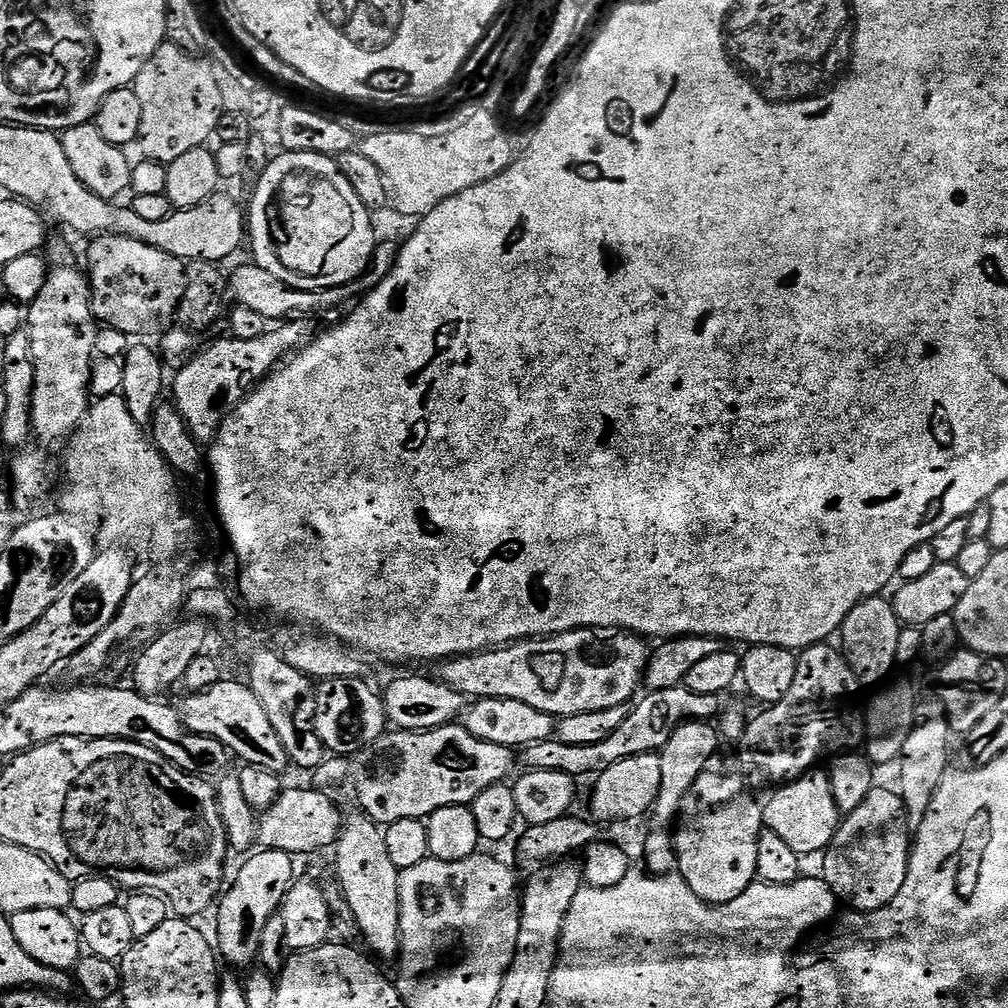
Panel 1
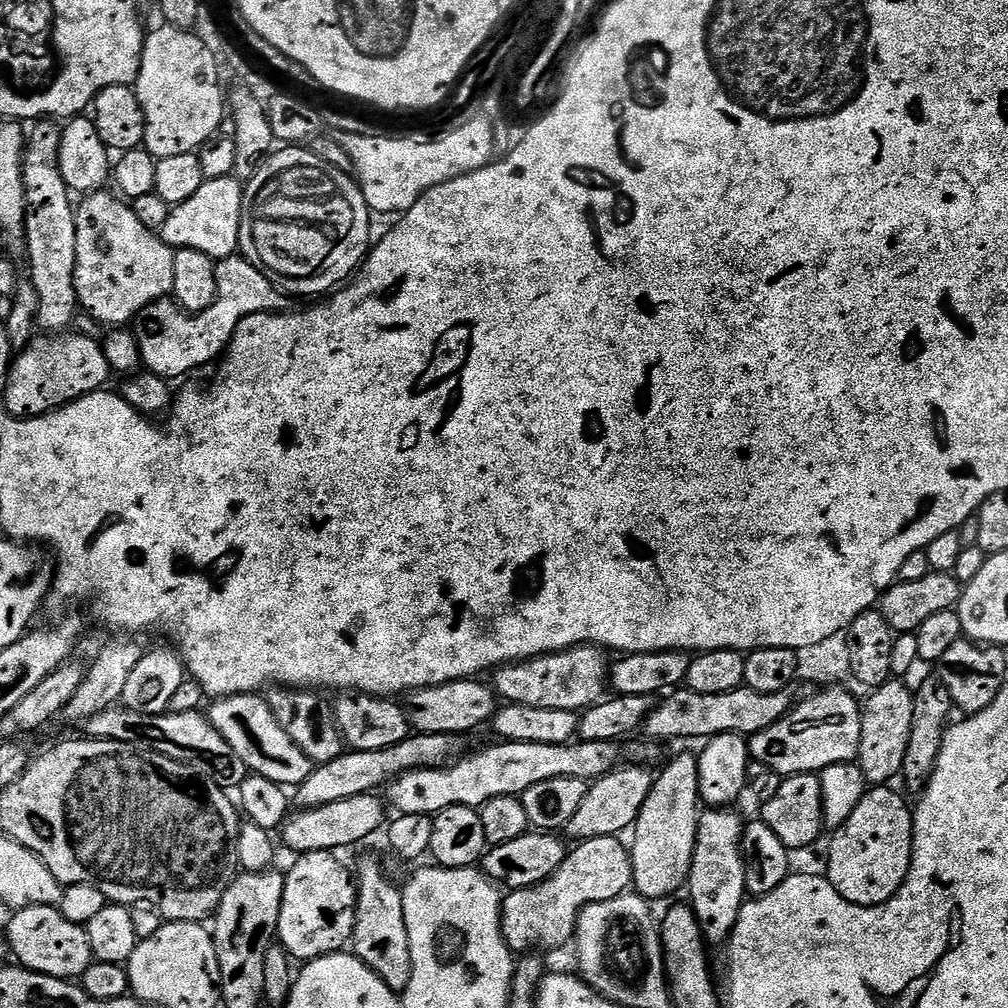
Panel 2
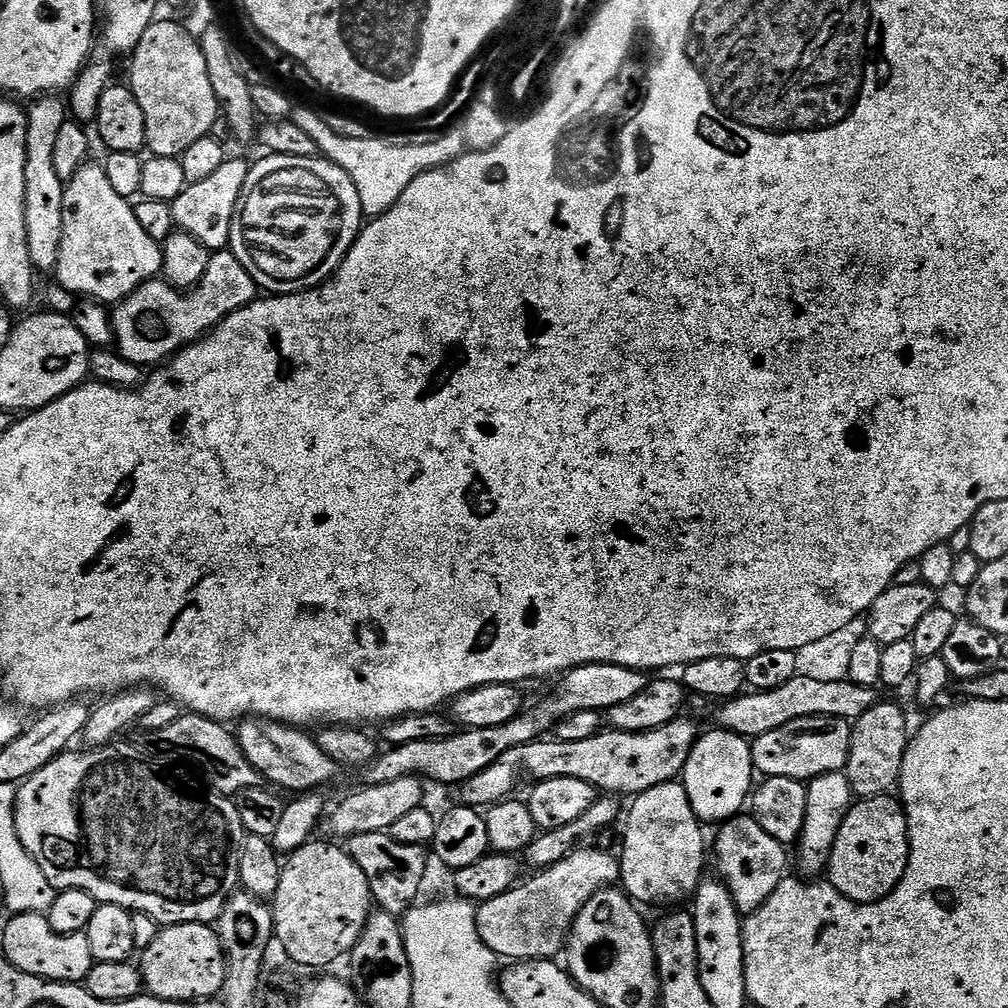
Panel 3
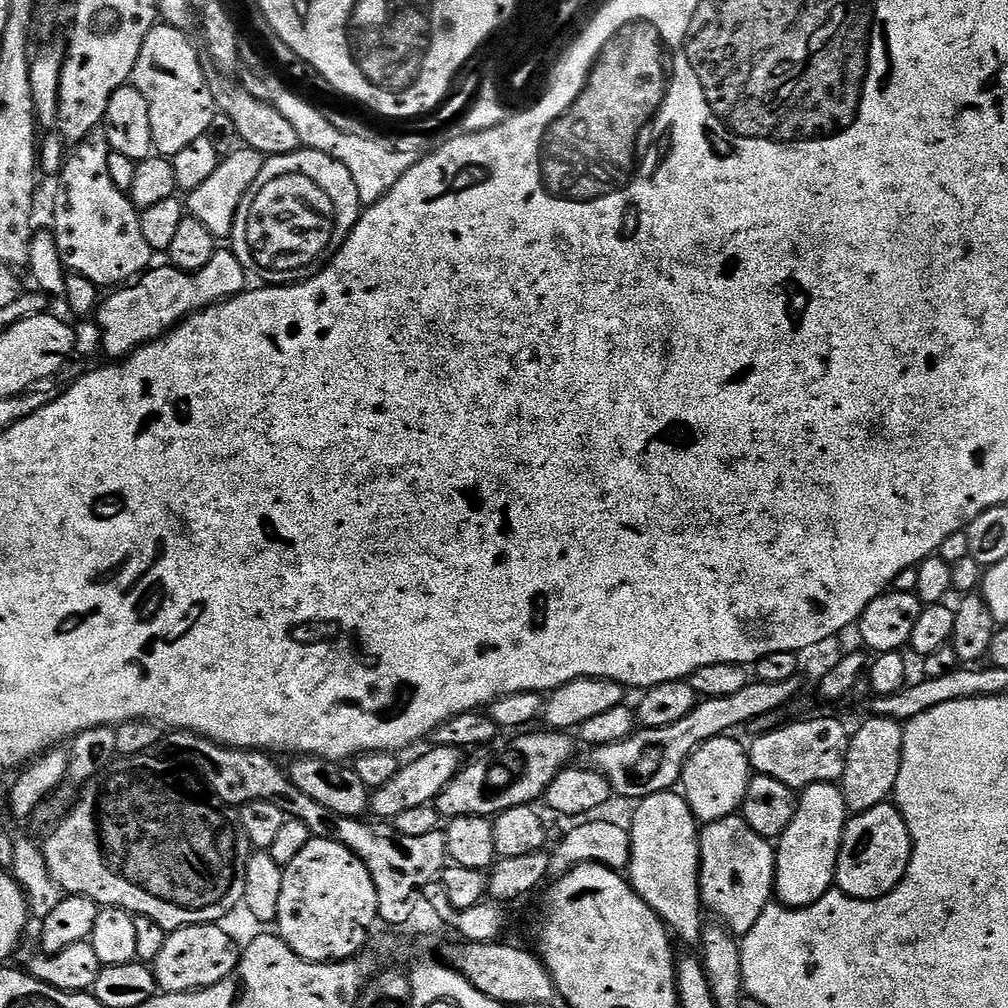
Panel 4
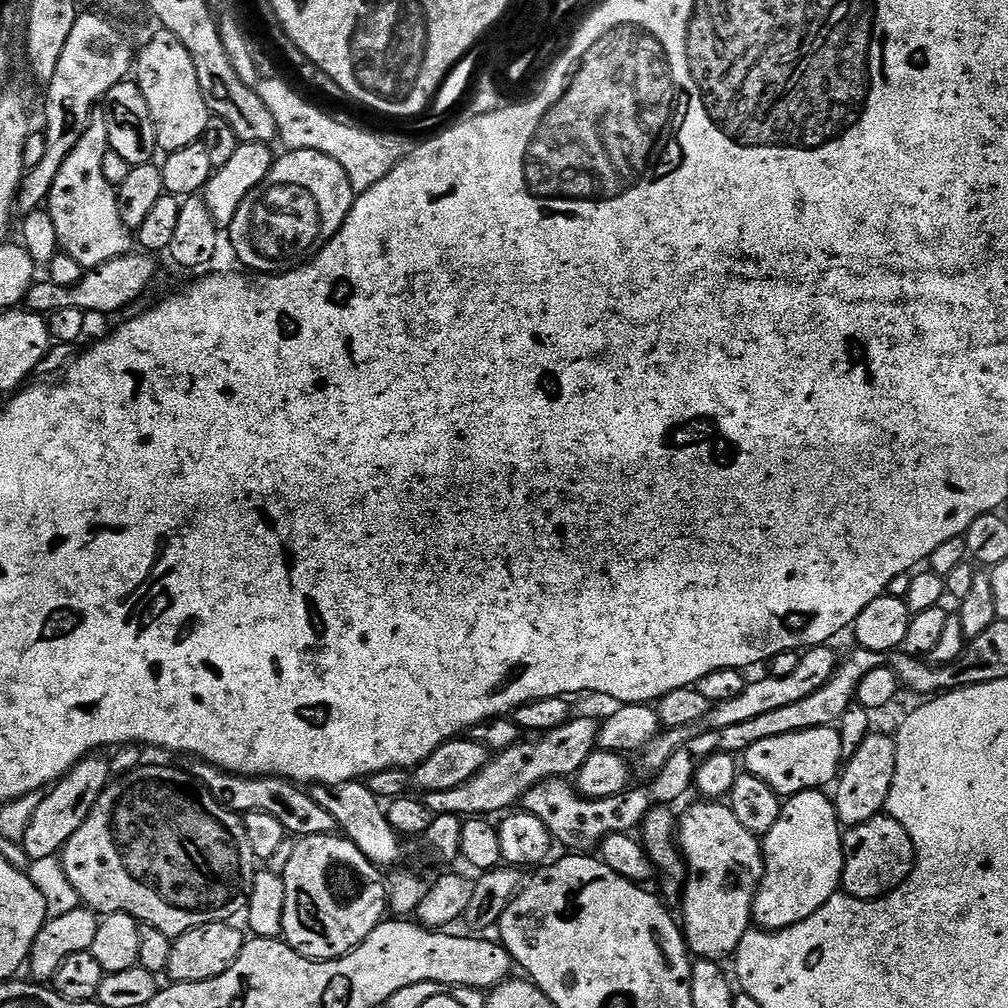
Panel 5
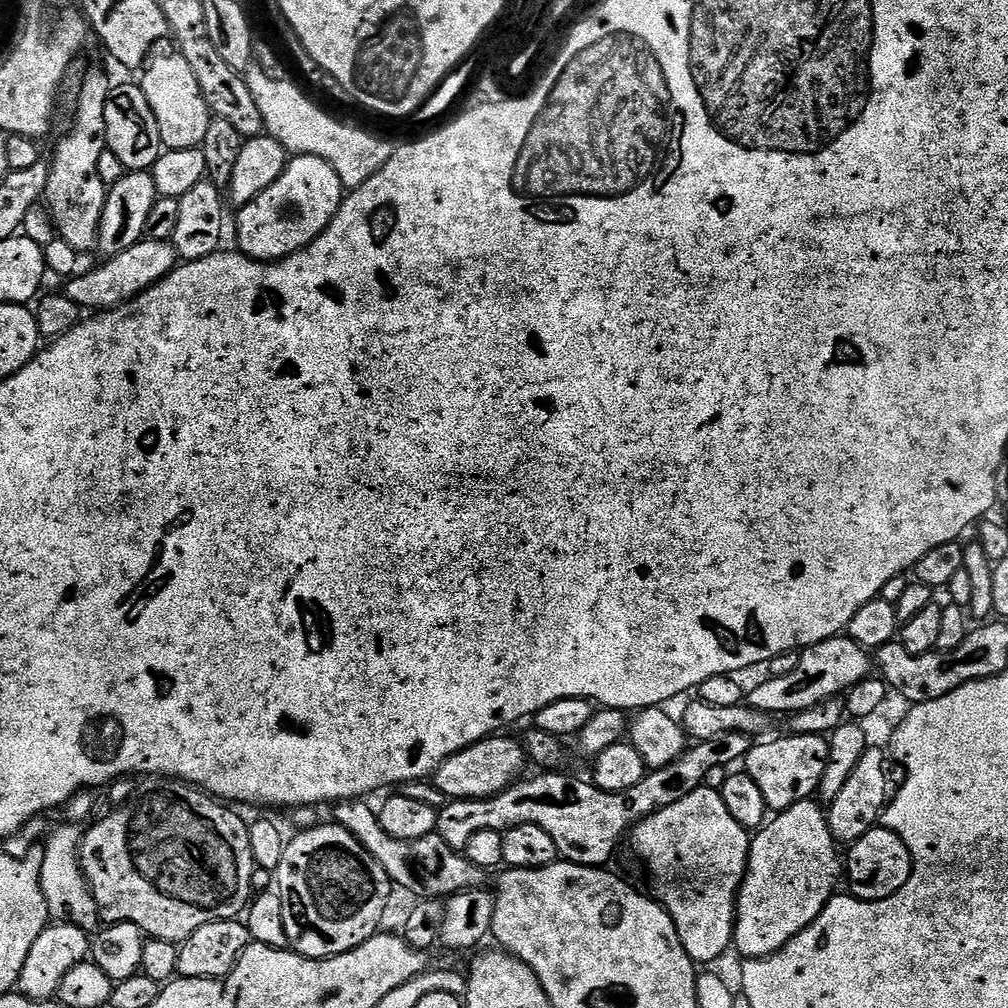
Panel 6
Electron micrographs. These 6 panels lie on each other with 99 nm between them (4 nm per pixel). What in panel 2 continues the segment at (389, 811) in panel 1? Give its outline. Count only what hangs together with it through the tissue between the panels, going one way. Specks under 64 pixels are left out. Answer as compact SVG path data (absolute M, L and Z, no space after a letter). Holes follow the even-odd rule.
M495 742L481 752L469 751L442 768L419 768L398 776L387 785L386 800L400 814L432 816L450 806L479 809L480 805L499 796L523 797L530 786L550 782L550 778L578 778L585 782L600 779L621 763L620 752L613 742L573 742L570 744L513 744Z

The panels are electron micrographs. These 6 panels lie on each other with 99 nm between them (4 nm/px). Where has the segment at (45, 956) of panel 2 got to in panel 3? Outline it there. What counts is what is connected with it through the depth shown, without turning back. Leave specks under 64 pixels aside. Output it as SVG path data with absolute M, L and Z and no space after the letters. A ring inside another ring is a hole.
M21 912L11 919L4 928L2 956L15 968L43 980L59 980L65 984L80 984L90 974L94 961L84 932L58 934L50 926L47 915L39 912Z

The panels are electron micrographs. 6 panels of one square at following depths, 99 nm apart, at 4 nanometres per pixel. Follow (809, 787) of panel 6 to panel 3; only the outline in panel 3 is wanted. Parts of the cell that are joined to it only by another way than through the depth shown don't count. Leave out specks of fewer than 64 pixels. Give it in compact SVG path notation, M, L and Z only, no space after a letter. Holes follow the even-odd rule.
M825 716L802 718L778 730L770 730L770 734L755 737L751 741L752 766L757 773L764 772L760 774L765 777L781 776L811 782L817 776L847 769L851 741L852 724L847 720Z

